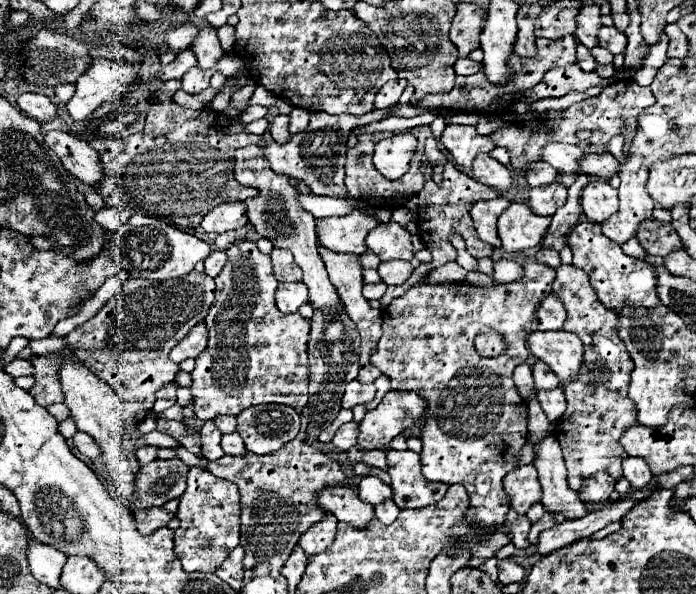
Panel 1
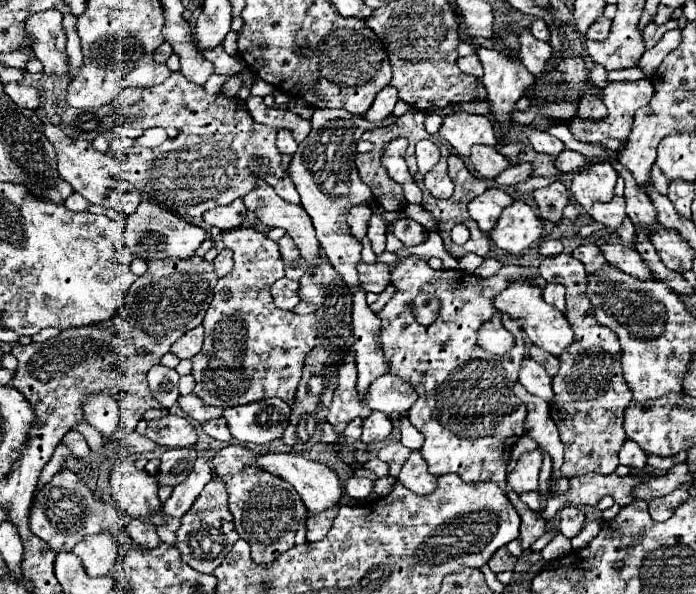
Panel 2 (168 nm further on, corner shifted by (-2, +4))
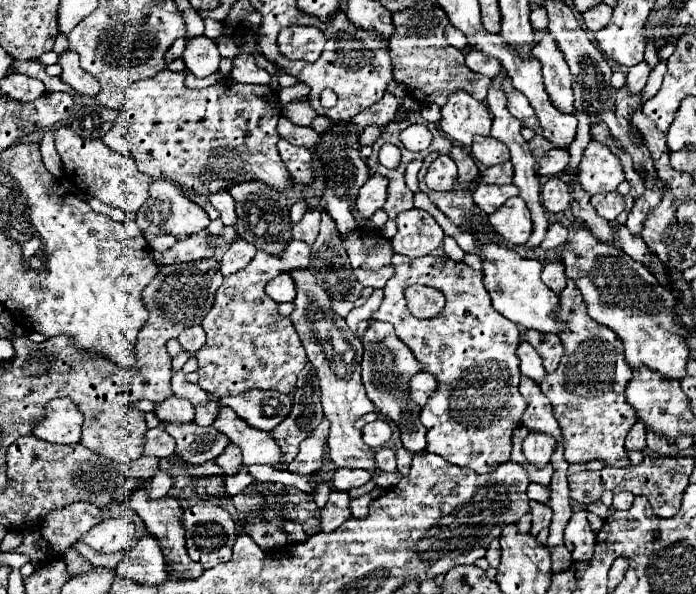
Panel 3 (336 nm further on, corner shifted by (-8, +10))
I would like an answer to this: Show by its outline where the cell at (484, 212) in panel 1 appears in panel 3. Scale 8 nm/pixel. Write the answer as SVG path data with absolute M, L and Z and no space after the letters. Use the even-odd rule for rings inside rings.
M479 184L473 192L475 204L481 208L483 214L493 214L497 208L501 208L505 204L505 200L509 200L511 196L519 196L519 190L515 188L515 184L507 184L507 186L495 186L495 184Z

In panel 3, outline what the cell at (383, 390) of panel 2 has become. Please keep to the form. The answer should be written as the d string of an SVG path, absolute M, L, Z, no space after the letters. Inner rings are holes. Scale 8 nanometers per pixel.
M421 372L421 374L415 374L415 378L411 378L409 382L409 394L411 394L411 400L417 404L417 406L425 406L427 398L431 396L431 392L437 388L437 380L433 374L427 374L427 372Z

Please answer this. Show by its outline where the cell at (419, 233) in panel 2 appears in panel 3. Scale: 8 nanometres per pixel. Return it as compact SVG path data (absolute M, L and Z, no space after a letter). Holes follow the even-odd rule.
M411 208L397 216L397 234L391 240L393 250L409 258L431 254L443 240L443 230L435 218L419 208Z

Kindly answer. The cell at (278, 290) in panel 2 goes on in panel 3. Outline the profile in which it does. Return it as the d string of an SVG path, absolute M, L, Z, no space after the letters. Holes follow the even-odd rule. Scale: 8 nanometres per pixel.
M281 274L277 278L273 278L269 284L267 284L267 294L275 300L275 302L293 302L295 300L295 282L289 274Z

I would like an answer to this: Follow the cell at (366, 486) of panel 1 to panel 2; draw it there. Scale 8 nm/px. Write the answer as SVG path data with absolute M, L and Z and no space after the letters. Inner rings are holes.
M351 476L349 480L345 480L345 494L355 498L355 500L365 500L371 490L373 490L373 480L369 478L357 478L357 476Z

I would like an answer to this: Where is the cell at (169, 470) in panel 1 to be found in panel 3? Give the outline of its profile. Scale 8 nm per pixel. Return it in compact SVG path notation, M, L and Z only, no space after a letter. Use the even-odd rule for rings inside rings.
M165 424L165 430L177 440L179 456L185 462L213 460L229 444L229 438L219 430L215 430L213 426L203 428L197 424L187 424L187 426Z

